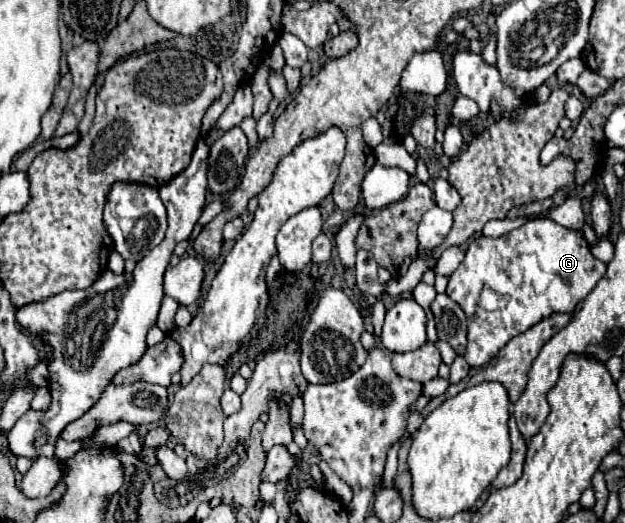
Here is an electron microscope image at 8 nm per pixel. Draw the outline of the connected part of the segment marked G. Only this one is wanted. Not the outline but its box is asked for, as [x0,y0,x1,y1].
[446,217,606,367]

